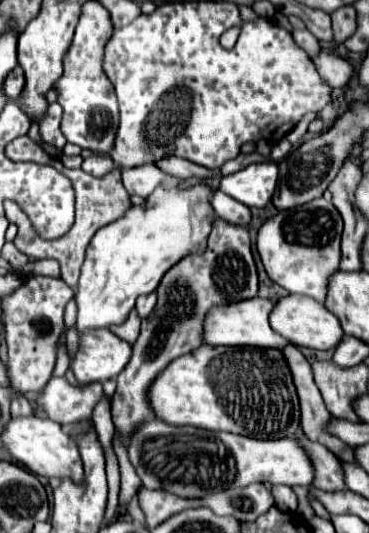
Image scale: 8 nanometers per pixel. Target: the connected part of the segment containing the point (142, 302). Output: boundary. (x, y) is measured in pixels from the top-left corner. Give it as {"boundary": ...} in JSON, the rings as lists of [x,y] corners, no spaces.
{"boundary":[[[149,293],[149,295],[143,295],[143,297],[139,297],[139,301],[137,301],[137,305],[135,305],[135,311],[137,311],[139,319],[145,319],[145,317],[147,317],[147,315],[153,311],[153,307],[155,307],[155,301],[157,301],[155,293]]]}

